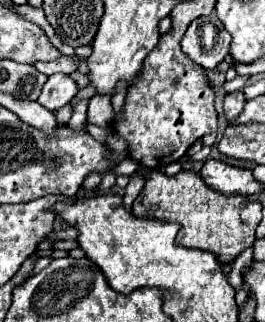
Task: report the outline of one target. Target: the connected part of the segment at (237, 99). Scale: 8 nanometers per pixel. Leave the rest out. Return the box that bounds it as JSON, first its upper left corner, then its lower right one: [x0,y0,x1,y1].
[224,92,246,120]

